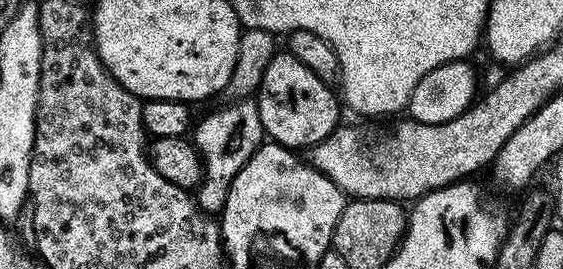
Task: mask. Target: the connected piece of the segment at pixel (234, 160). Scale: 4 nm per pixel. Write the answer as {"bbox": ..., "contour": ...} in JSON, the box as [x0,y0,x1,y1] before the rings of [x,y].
{"bbox":[193,98,265,214],"contour":[[[239,98],[227,103],[231,104],[209,113],[193,128],[193,143],[201,161],[201,183],[197,188],[197,203],[200,209],[208,214],[222,213],[233,178],[237,178],[245,162],[265,140],[259,105],[254,99]]]}

